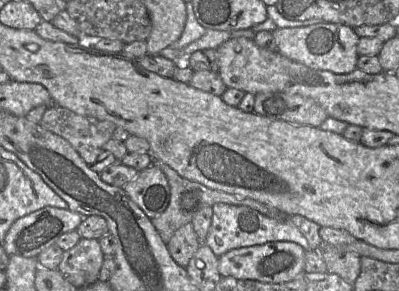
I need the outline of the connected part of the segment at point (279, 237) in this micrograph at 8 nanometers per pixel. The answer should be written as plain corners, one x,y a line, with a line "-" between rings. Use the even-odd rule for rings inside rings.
225,203
213,205
212,210
212,221
205,239
205,244
209,246
217,257
222,256
232,249
262,245
275,241
291,241
299,244
306,251
311,250
307,238
291,219
278,221
263,215
250,207

